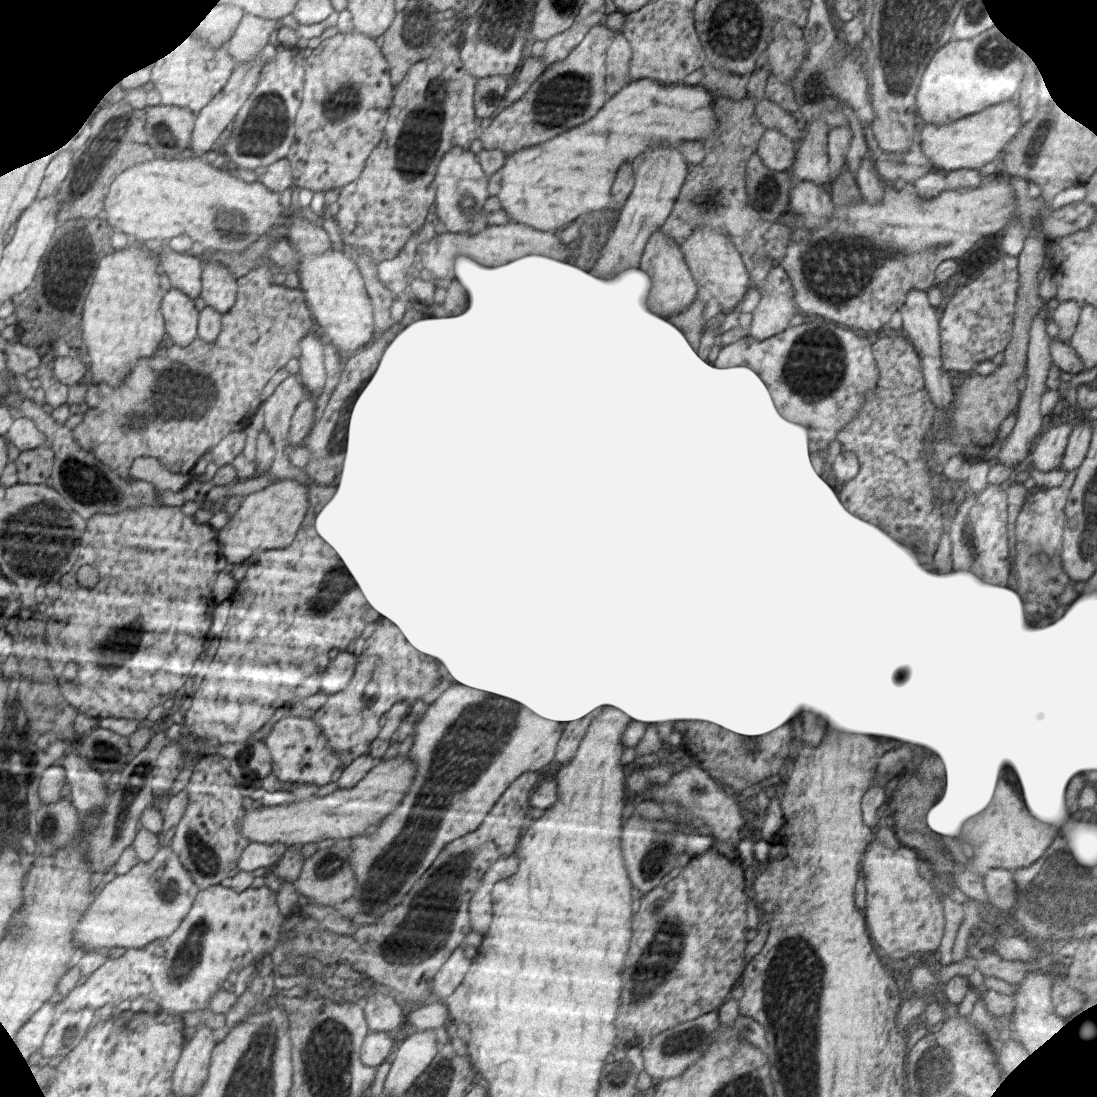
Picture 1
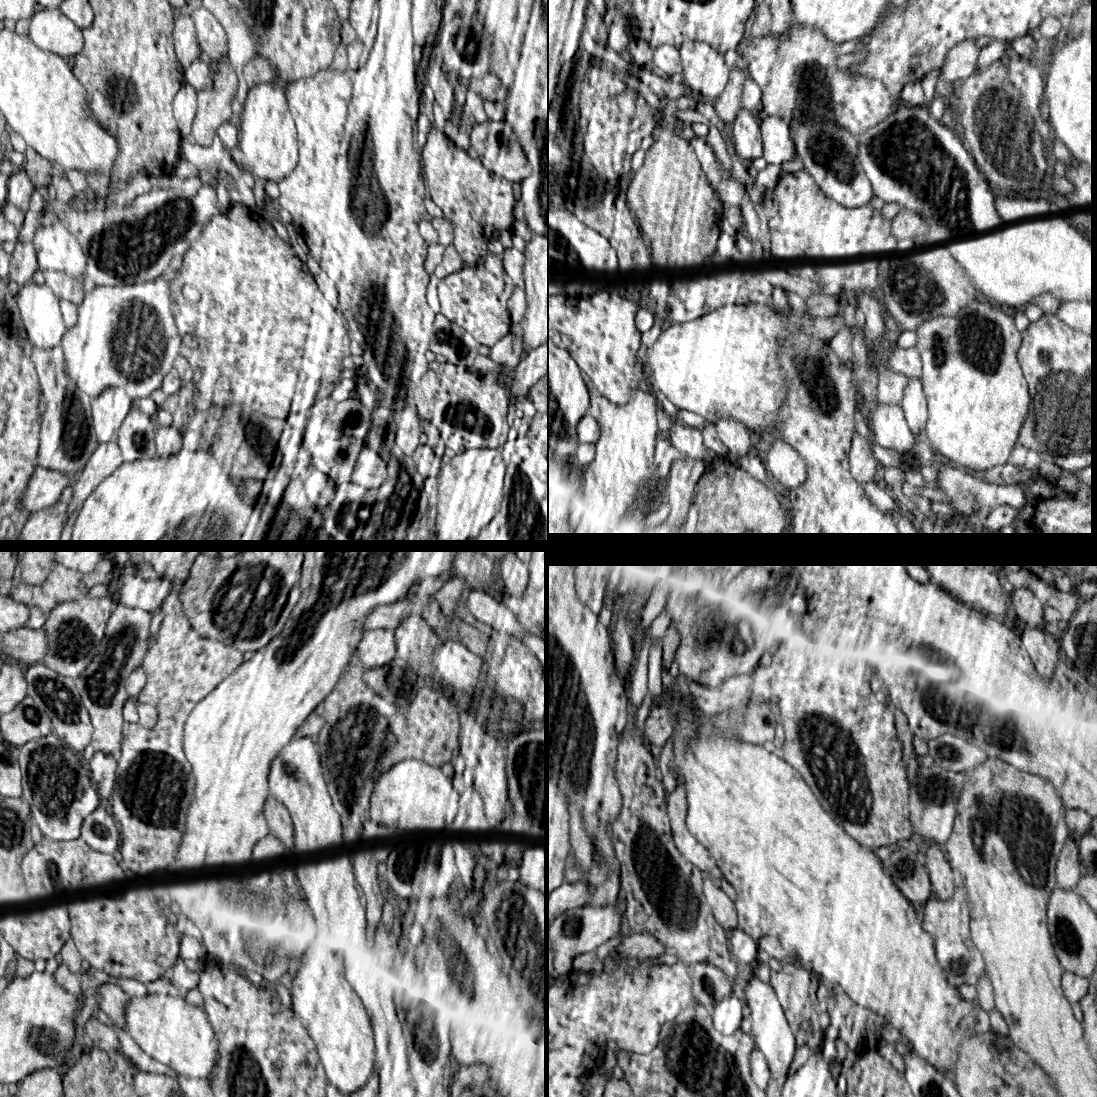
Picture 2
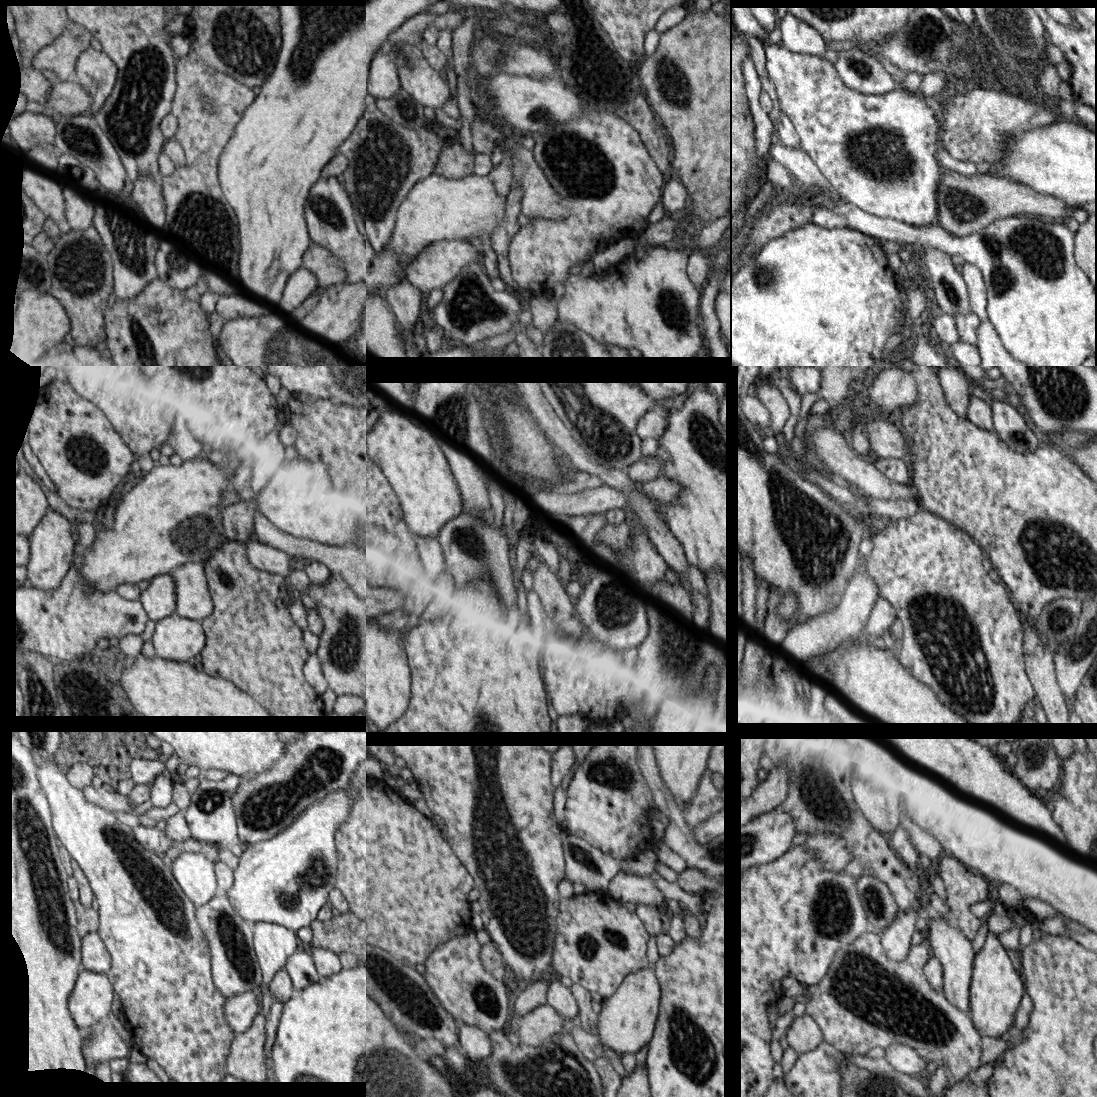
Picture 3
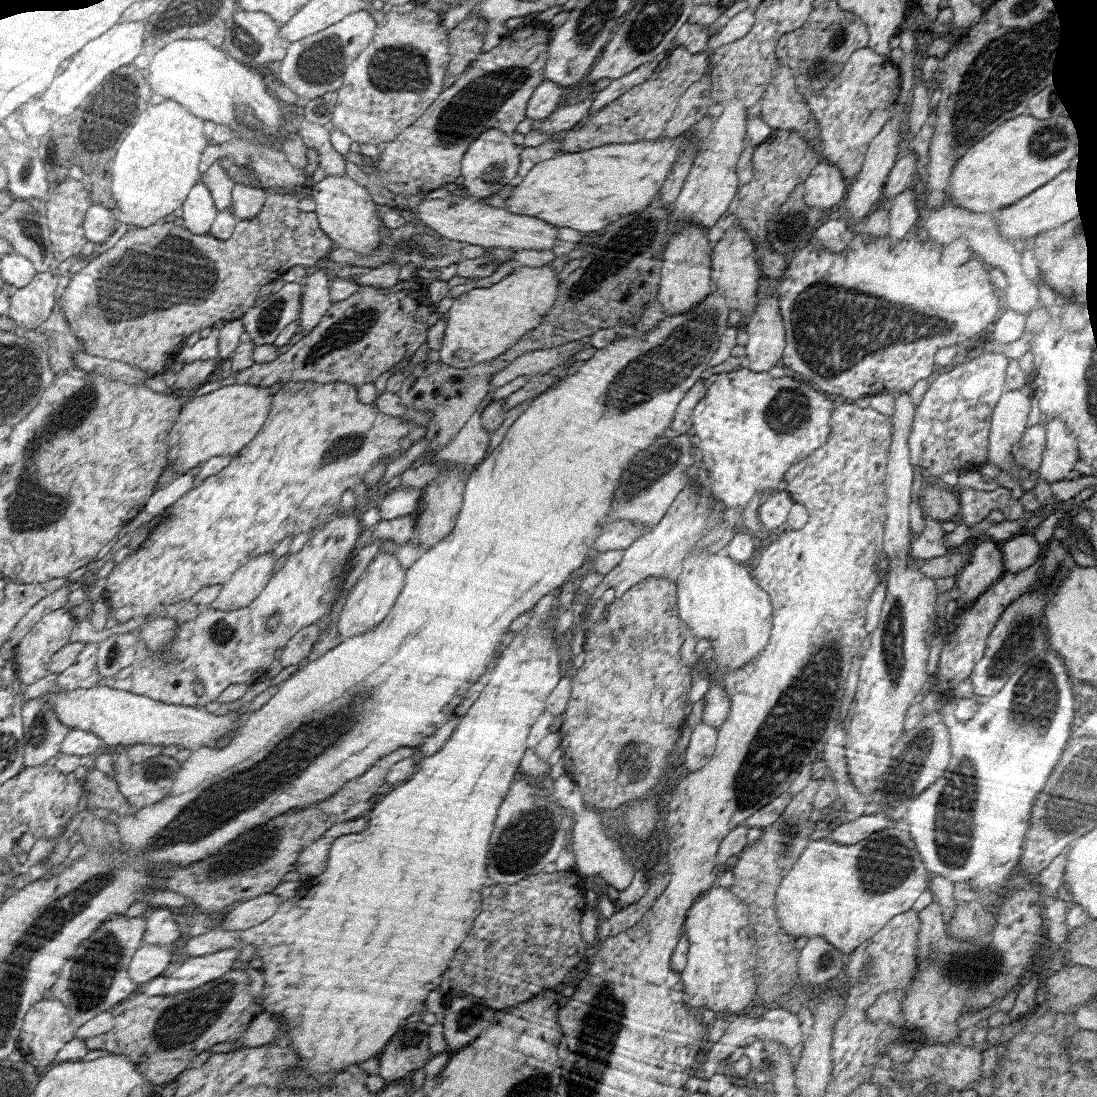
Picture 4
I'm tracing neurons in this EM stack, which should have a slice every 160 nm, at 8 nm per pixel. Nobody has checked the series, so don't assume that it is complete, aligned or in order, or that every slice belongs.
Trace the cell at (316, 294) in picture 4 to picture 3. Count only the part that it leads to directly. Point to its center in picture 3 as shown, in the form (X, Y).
(266, 558)

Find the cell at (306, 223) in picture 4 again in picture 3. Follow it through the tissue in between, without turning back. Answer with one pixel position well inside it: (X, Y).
(252, 640)

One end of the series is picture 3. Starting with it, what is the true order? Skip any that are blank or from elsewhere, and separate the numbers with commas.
3, 2, 1, 4

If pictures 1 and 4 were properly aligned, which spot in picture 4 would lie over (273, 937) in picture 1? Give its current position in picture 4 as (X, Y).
(80, 837)

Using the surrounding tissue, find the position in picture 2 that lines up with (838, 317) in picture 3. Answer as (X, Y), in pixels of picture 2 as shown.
(783, 384)

